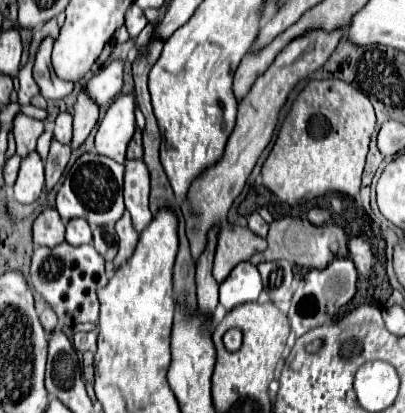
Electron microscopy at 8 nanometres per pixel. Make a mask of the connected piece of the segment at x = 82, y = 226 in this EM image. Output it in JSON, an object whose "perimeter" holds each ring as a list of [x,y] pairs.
{"perimeter":[[[73,218],[67,222],[67,236],[65,240],[73,246],[81,246],[81,244],[91,244],[91,228],[85,220],[81,218]]]}

